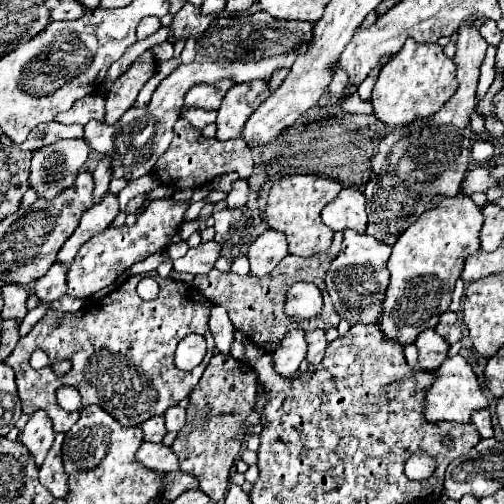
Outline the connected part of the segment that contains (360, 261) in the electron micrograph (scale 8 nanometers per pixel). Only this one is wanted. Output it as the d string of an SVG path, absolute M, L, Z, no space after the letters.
M343 231L343 245L333 259L325 285L327 293L331 295L333 307L339 313L341 319L349 319L351 325L355 323L377 323L381 303L385 297L385 289L389 283L389 271L387 271L387 259L391 255L391 247L377 241L375 237L369 237L367 233L357 231Z

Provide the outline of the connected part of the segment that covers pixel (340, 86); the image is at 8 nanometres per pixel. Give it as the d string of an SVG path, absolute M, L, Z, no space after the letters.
M337 71L335 77L333 77L333 81L331 81L331 85L329 85L329 91L331 91L335 97L339 97L341 91L345 91L345 87L347 87L347 75L345 75L343 71Z

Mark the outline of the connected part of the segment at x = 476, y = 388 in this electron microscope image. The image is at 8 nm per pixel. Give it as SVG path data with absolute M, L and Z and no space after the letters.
M455 355L453 359L445 359L445 363L435 371L435 375L437 375L437 379L425 395L425 417L429 421L433 421L433 423L437 423L437 421L469 423L473 411L485 409L489 405L471 365L461 355Z

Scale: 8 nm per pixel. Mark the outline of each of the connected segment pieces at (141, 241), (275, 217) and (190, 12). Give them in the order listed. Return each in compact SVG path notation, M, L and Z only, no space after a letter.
M153 199L133 227L109 227L103 233L95 235L91 241L85 243L85 247L81 247L73 265L67 271L67 295L87 299L93 293L115 283L115 279L133 263L143 261L157 251L165 251L169 247L169 237L181 227L183 215L189 205L191 203L173 203L171 199Z
M287 175L279 179L269 193L269 201L265 207L267 223L271 229L283 231L287 235L289 253L299 257L311 257L315 253L323 253L329 249L333 241L333 231L321 221L321 209L331 203L343 185L335 179L313 179L311 175Z
M185 3L183 9L173 17L173 23L171 23L173 41L199 37L201 31L205 31L215 17L219 15L201 15L201 7Z

